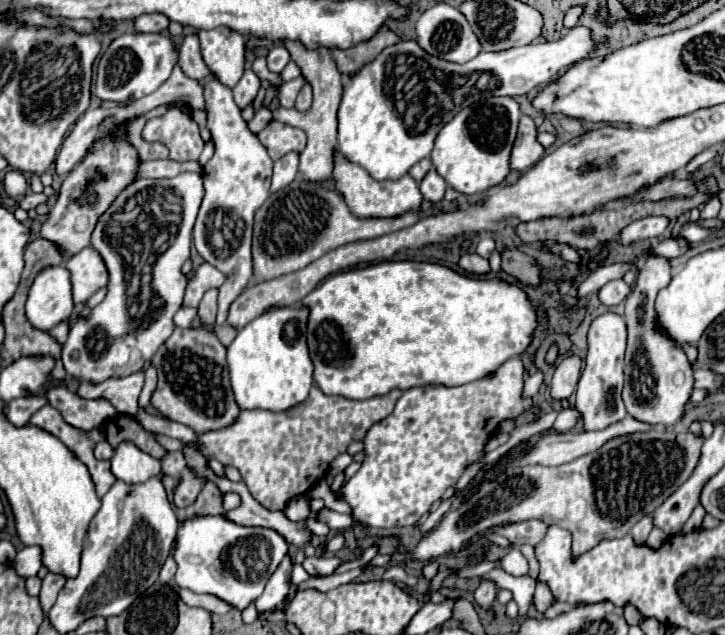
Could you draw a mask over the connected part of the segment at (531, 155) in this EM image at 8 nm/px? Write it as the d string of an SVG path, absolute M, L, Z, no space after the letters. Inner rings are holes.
M522 115L520 127L518 127L518 137L516 137L516 143L512 149L512 157L510 157L510 165L516 171L526 171L542 155L544 155L544 147L536 139L536 125L528 115Z

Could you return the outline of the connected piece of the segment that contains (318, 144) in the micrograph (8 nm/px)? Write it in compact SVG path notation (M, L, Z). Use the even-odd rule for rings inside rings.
M284 43L284 47L290 51L292 61L296 61L296 65L300 67L304 79L308 79L308 83L314 89L314 103L306 112L299 112L296 109L286 109L279 107L272 111L274 121L292 125L302 129L308 135L308 145L306 149L300 153L300 175L312 183L324 183L332 179L332 169L334 169L334 151L336 151L336 111L342 99L342 75L336 67L336 63L330 57L328 49L316 49L316 51L308 51L304 49L300 43Z

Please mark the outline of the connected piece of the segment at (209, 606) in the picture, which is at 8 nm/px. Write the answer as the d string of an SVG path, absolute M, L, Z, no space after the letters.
M176 587L176 589L178 589L178 593L180 593L180 597L182 597L182 601L186 605L202 607L202 609L206 609L210 613L218 613L218 615L224 615L224 613L228 613L232 609L230 603L224 603L222 599L218 599L214 595L198 595L198 593L192 593L188 589L180 589L180 587Z

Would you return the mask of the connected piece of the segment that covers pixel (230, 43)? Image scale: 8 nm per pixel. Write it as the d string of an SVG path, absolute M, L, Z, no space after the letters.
M218 27L200 31L198 39L204 63L212 75L232 89L244 73L244 35L228 27Z

